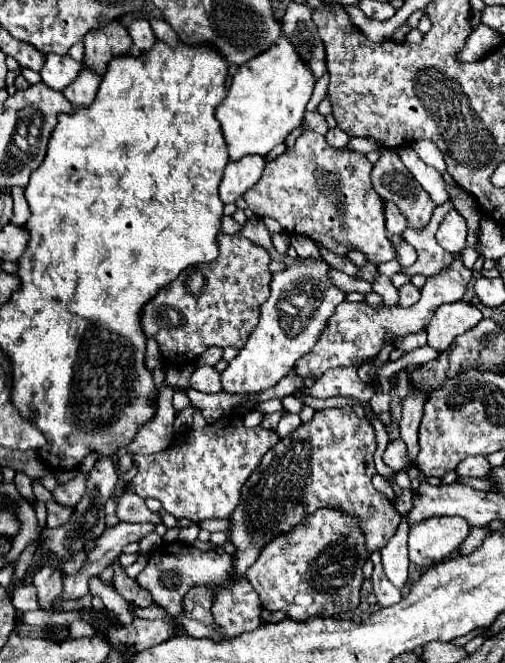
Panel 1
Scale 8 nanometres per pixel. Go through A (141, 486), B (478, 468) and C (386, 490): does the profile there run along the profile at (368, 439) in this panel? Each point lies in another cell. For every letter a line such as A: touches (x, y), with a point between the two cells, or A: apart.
A: touches (249, 476)
B: apart
C: touches (377, 490)

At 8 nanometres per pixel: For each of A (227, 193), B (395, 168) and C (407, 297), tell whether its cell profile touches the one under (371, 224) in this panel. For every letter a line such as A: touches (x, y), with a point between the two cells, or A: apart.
A: touches (256, 181)
B: touches (373, 184)
C: apart

